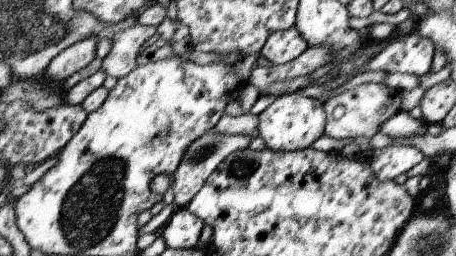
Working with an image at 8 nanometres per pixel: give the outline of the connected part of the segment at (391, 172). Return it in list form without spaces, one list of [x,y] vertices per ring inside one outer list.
[[[386,146],[377,152],[370,167],[378,182],[392,182],[424,158],[425,155],[414,146]]]

